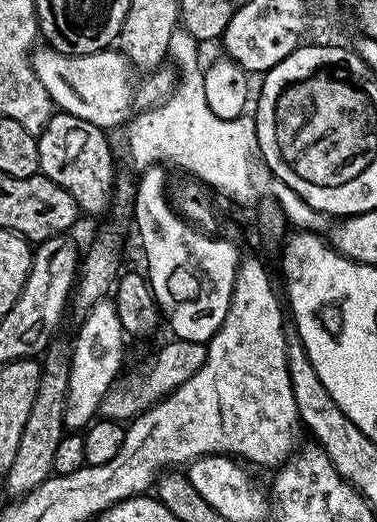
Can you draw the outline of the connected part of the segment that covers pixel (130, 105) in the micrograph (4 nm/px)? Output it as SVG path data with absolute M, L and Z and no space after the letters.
M36 48L31 51L31 67L62 113L81 116L81 120L89 120L89 124L100 126L104 132L110 131L110 126L122 127L136 111L157 106L173 89L172 71L170 74L167 68L160 68L144 77L147 79L143 82L143 90L138 90L131 79L131 63L115 48L92 54L62 54L50 48Z

